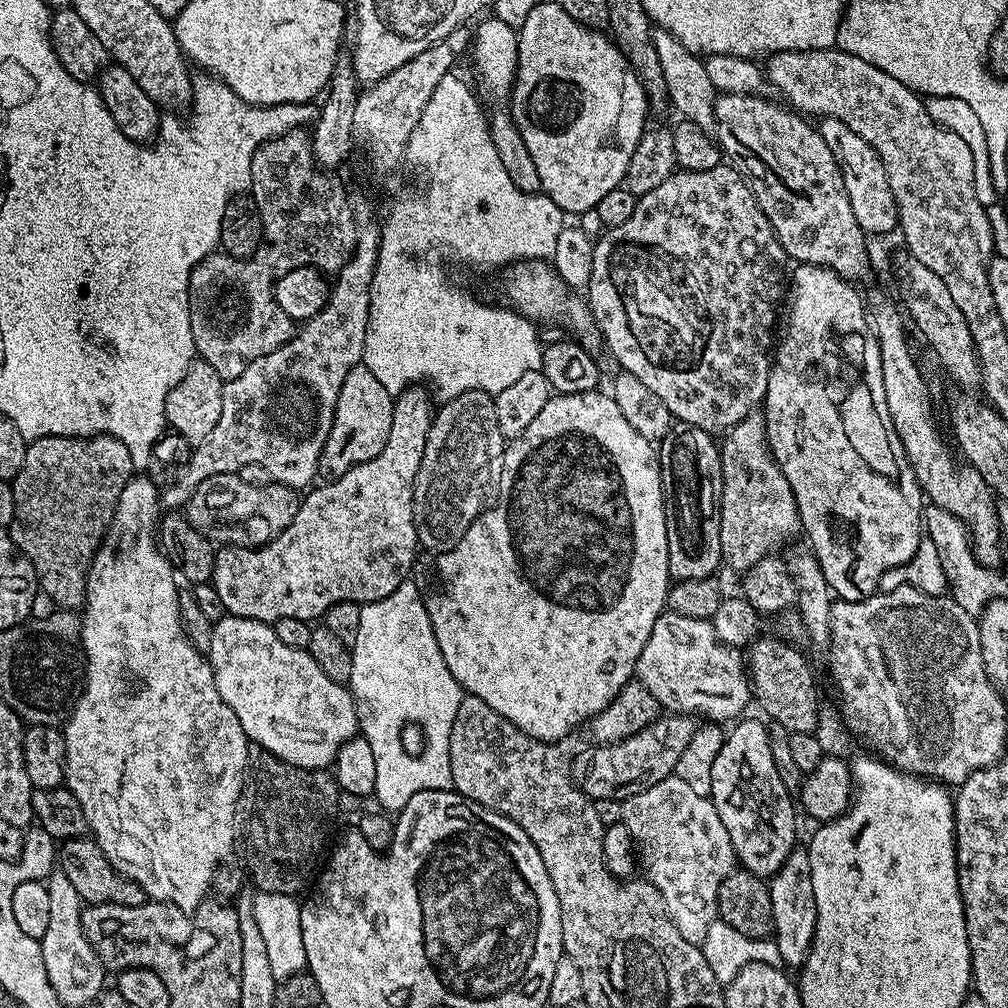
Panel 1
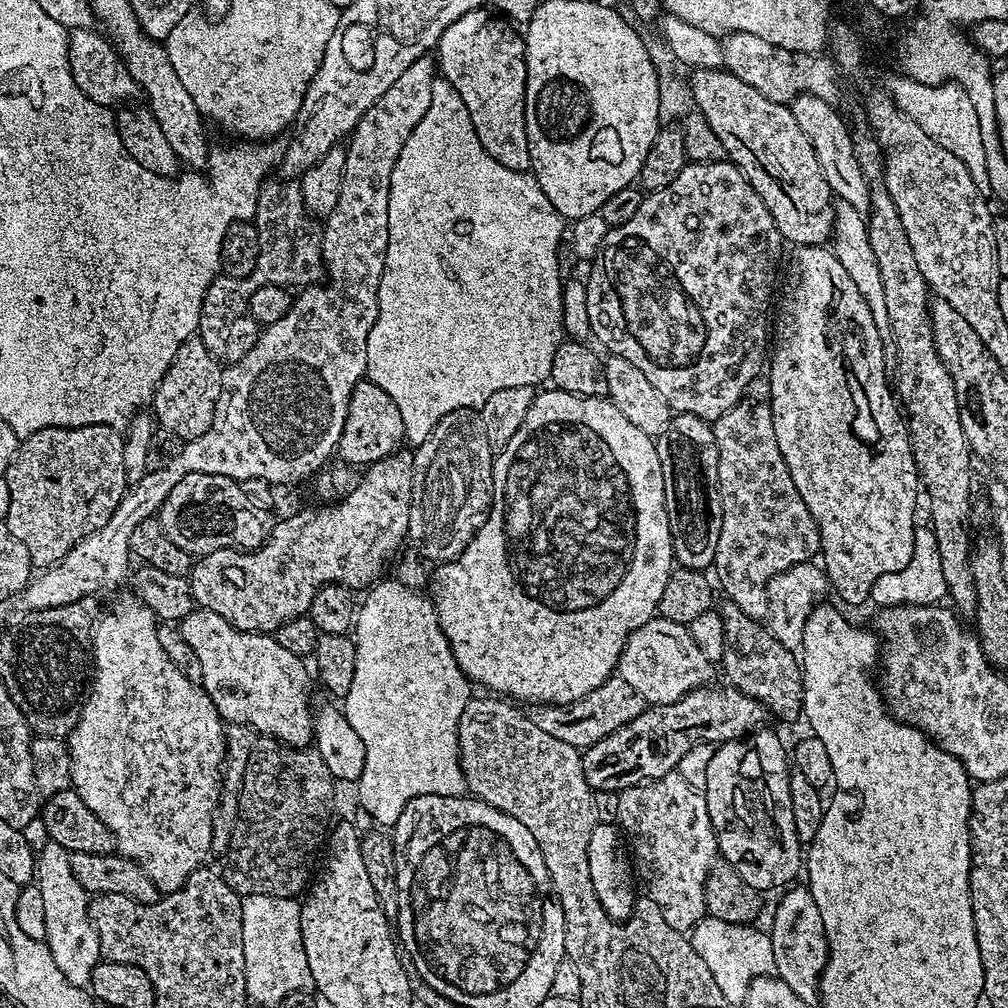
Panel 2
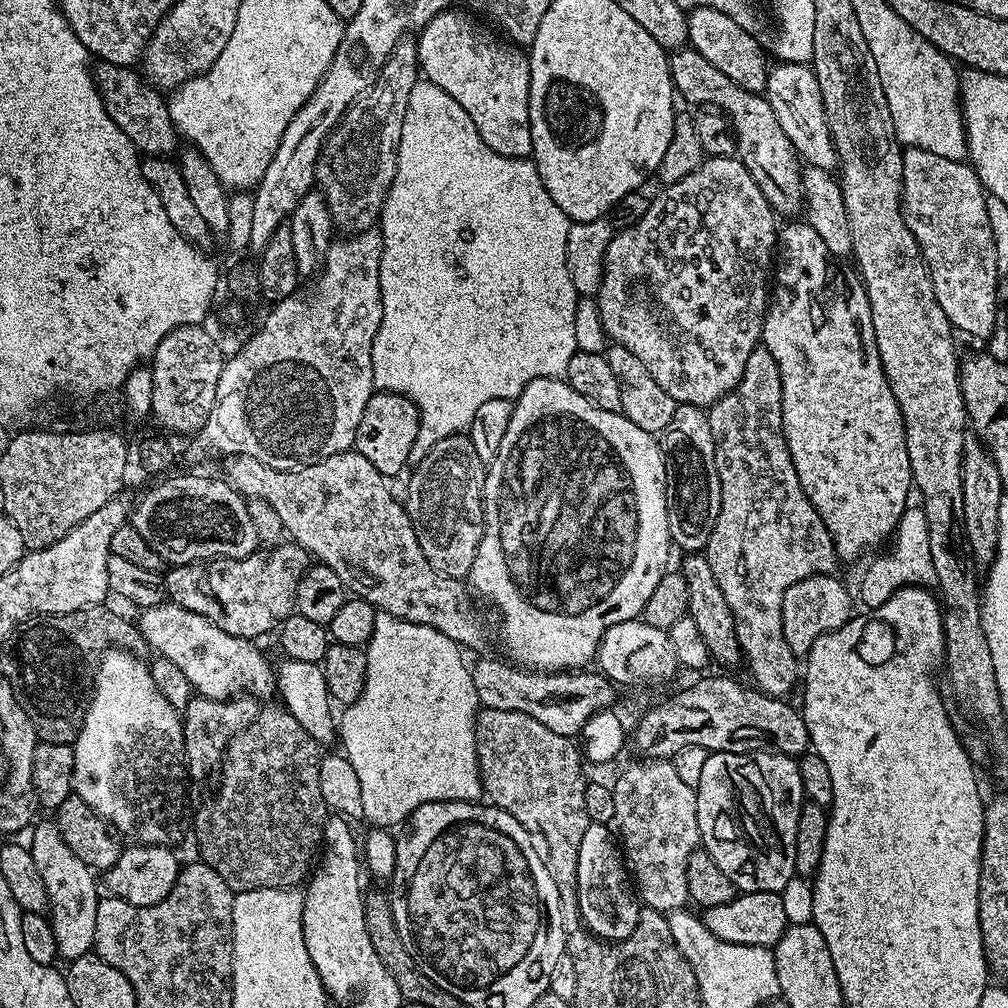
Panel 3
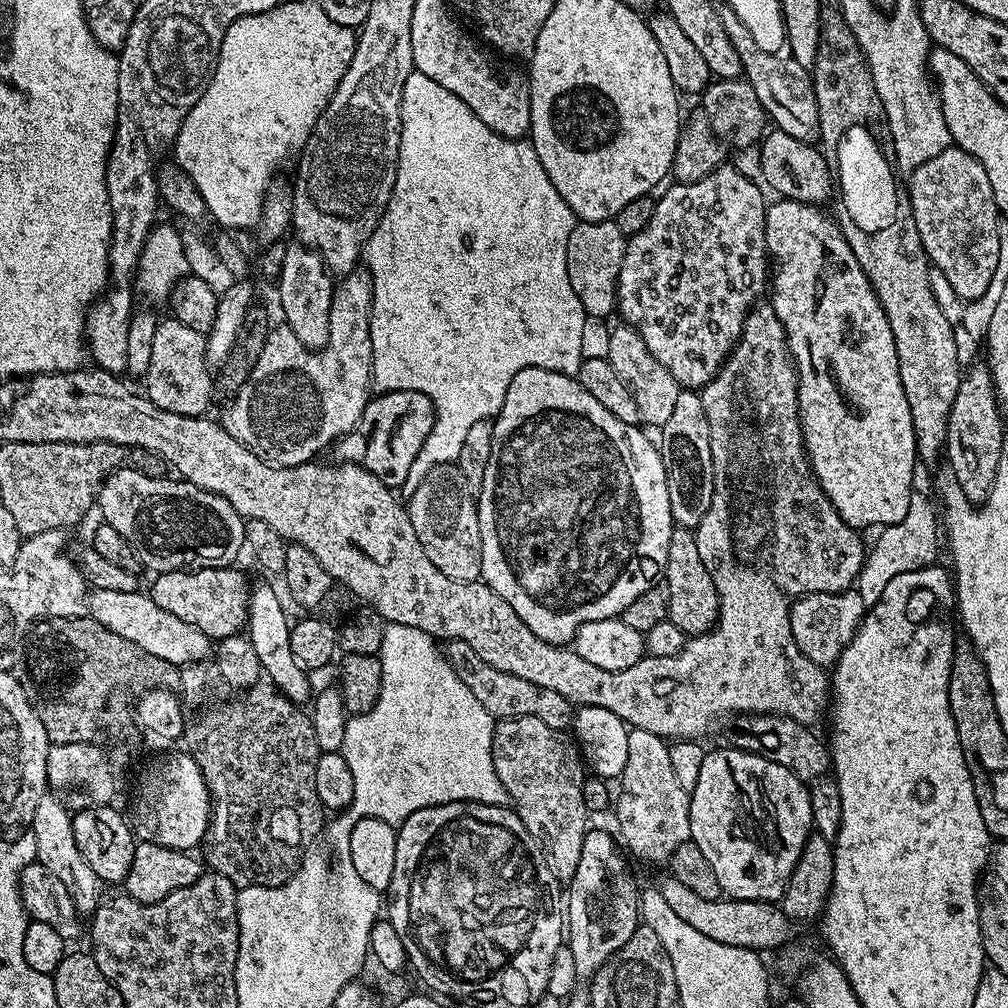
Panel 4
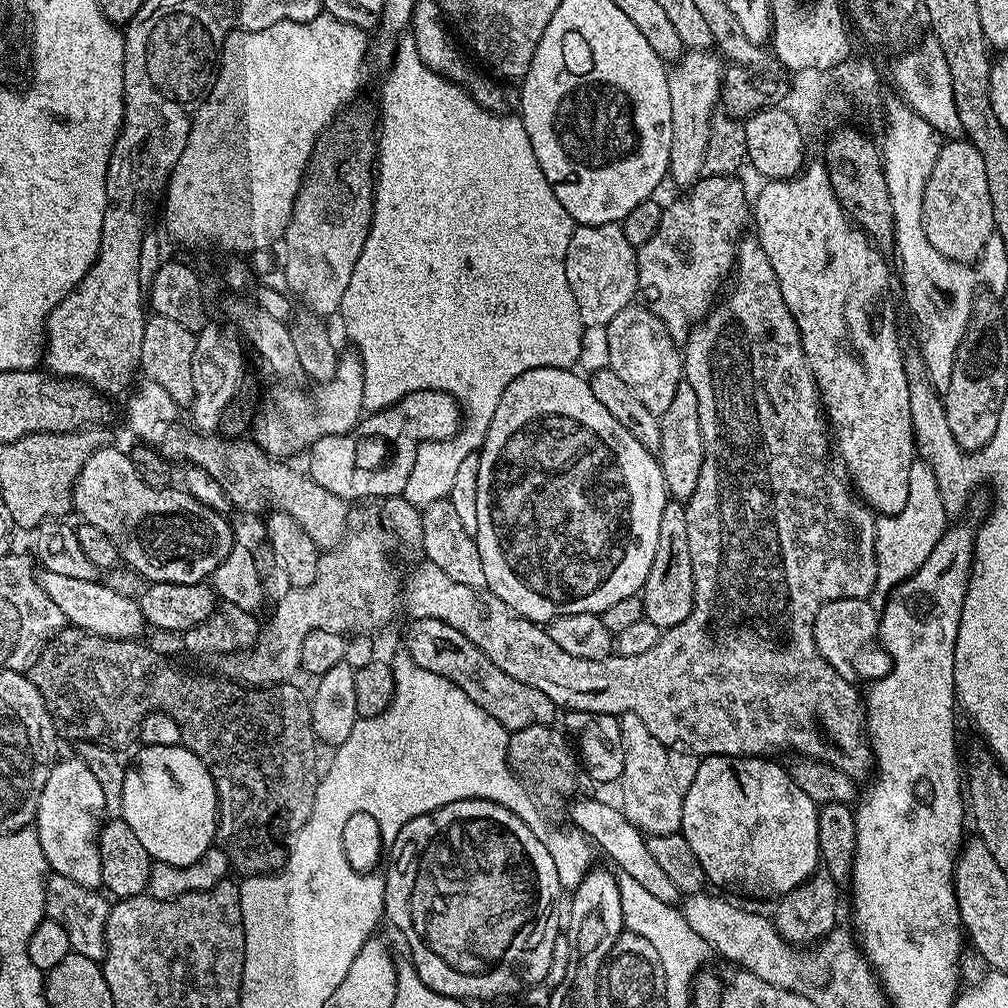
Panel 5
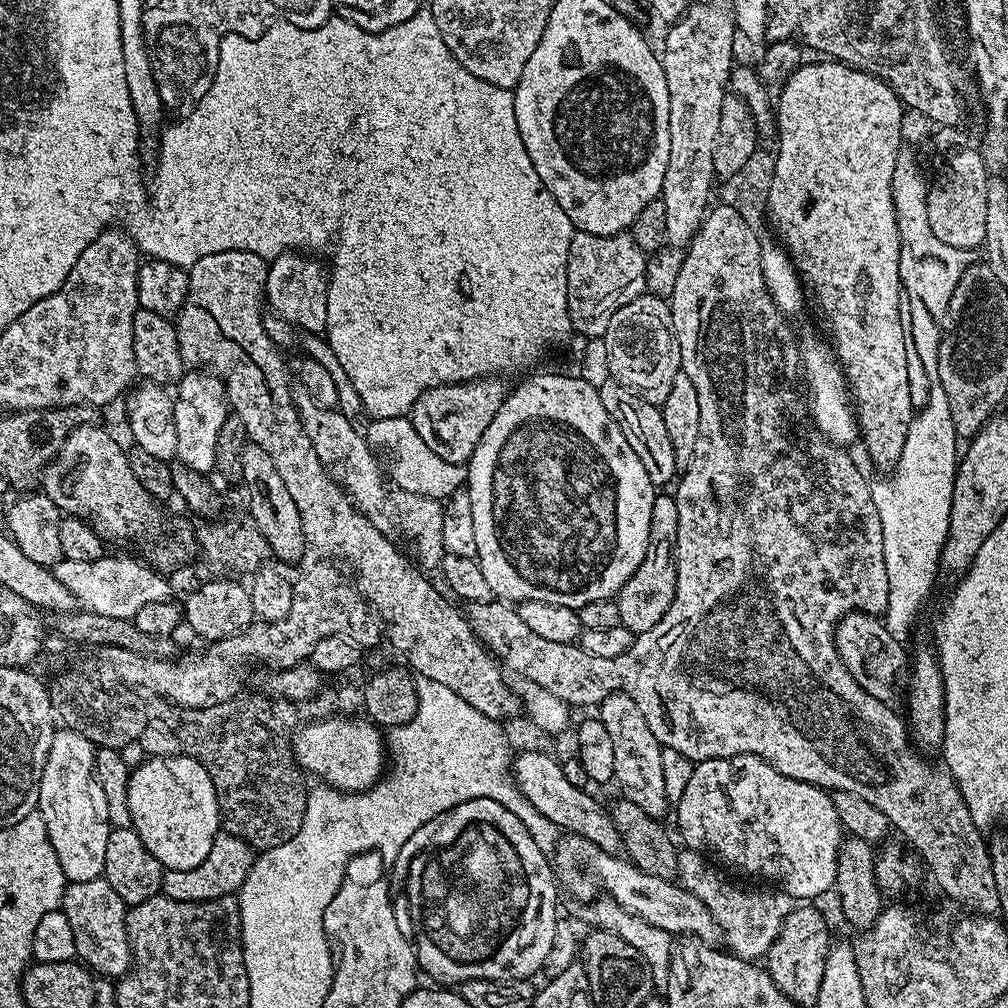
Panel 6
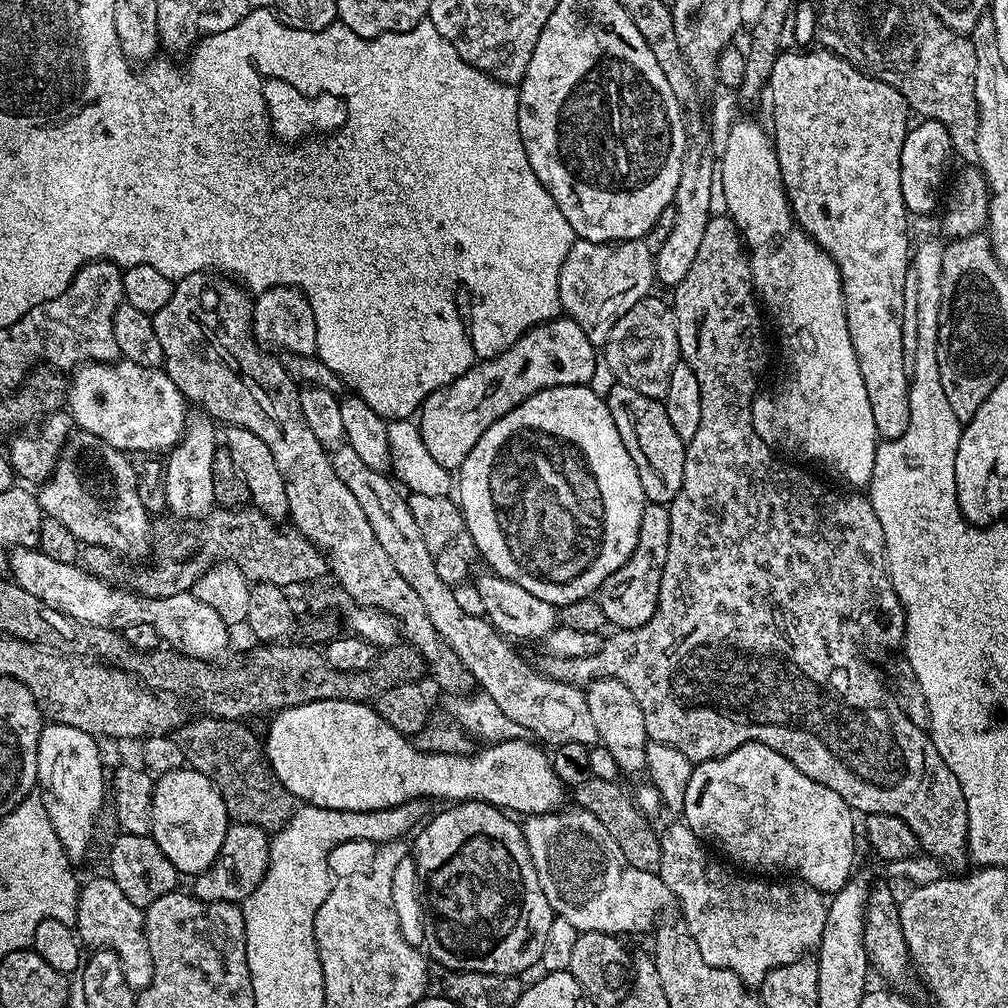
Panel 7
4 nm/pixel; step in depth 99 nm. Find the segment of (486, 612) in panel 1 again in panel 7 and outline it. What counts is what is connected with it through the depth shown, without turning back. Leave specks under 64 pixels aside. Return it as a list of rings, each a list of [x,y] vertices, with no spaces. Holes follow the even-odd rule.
[[[587,384],[574,386],[554,386],[526,398],[514,410],[510,410],[498,422],[494,422],[478,438],[478,446],[470,450],[466,462],[458,470],[458,488],[460,496],[458,503],[460,513],[464,515],[466,536],[472,539],[472,544],[484,555],[484,560],[489,564],[491,571],[497,576],[506,578],[510,582],[518,582],[530,594],[542,598],[542,602],[550,602],[563,606],[570,602],[589,599],[593,594],[599,593],[602,582],[614,574],[634,554],[634,546],[638,546],[638,530],[642,526],[642,510],[646,503],[642,490],[642,478],[638,478],[638,470],[634,466],[634,458],[626,450],[622,442],[622,434],[618,434],[618,426],[608,409],[605,397],[594,394],[594,390]]]

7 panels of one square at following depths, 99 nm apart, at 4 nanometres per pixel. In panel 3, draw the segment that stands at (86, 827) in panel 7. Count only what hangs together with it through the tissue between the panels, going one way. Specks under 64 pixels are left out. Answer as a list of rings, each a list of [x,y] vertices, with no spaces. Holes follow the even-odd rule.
[[[48,818],[38,824],[31,829],[33,832],[30,847],[34,866],[38,866],[38,874],[42,874],[42,886],[46,886],[50,923],[54,941],[57,942],[57,957],[61,961],[64,959],[64,962],[71,962],[93,951],[94,922],[98,910],[98,880],[97,877],[96,880],[92,877],[95,876],[93,869],[88,868],[86,862],[82,862],[82,858],[78,858],[78,854],[70,850],[70,846],[66,846],[62,834],[58,834],[55,819]]]

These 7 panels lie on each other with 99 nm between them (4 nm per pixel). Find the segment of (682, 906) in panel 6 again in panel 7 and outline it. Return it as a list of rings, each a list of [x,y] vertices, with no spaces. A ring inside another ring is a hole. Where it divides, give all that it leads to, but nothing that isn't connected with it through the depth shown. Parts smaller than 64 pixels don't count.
[[[579,806],[570,808],[530,816],[522,824],[530,858],[538,874],[538,886],[542,886],[542,894],[546,894],[546,902],[550,902],[553,913],[566,918],[566,922],[570,922],[581,933],[625,934],[624,932],[644,932],[648,927],[651,929],[657,923],[656,916],[662,915],[674,904],[672,891],[666,882],[662,882],[655,871],[647,872],[638,870],[638,866],[630,866],[630,862],[626,862],[626,854],[618,850],[618,842],[610,838],[606,826],[602,826],[594,814]]]

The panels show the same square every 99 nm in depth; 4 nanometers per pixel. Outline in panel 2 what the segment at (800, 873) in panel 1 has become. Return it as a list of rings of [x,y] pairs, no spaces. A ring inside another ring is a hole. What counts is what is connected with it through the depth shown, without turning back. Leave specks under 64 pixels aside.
[[[789,887],[783,893],[785,896],[777,902],[776,913],[772,916],[770,935],[774,946],[774,975],[786,982],[786,986],[790,986],[802,1002],[812,1006],[817,1003],[820,976],[828,961],[828,943],[822,926],[822,914],[818,914],[818,902],[814,902],[807,887],[796,887]]]

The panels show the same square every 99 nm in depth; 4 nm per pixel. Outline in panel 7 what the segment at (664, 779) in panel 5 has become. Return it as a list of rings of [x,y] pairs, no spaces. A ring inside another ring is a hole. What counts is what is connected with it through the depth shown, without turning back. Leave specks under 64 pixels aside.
[[[612,676],[601,680],[594,680],[587,685],[584,692],[586,706],[590,706],[590,718],[594,718],[596,735],[599,743],[606,750],[610,750],[610,758],[626,777],[636,776],[646,769],[646,750],[650,743],[646,730],[646,718],[642,718],[642,706],[634,702],[634,694],[622,682],[618,682]]]

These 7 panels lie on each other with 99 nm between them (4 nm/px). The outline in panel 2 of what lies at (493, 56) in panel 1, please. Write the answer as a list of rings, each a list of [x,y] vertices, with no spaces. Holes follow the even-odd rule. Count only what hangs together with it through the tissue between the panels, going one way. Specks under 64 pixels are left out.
[[[475,8],[470,14],[462,14],[458,22],[446,26],[439,52],[439,75],[461,95],[486,153],[509,170],[528,172],[532,166],[532,151],[526,134],[528,71],[523,35],[495,11]]]

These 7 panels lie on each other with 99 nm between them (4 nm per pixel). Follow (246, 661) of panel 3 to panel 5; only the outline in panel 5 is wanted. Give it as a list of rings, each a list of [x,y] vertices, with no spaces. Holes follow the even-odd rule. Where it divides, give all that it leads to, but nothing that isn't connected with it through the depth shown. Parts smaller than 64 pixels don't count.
[[[41,571],[38,579],[42,590],[50,594],[50,602],[55,602],[62,610],[65,621],[71,627],[82,628],[95,636],[105,636],[111,640],[134,640],[143,637],[146,621],[139,603],[112,588],[100,584],[99,579],[83,580],[82,578],[66,578],[66,574],[54,574]]]

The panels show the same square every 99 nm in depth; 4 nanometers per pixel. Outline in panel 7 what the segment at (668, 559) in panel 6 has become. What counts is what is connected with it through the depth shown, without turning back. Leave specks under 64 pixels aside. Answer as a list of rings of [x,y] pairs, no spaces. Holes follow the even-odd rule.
[[[645,503],[642,510],[642,526],[638,530],[638,546],[634,554],[606,582],[602,582],[598,593],[598,603],[605,621],[613,629],[637,628],[650,618],[658,606],[658,594],[662,586],[662,570],[666,566],[666,550],[670,550],[670,514],[662,504]]]

